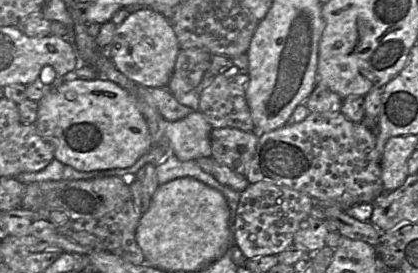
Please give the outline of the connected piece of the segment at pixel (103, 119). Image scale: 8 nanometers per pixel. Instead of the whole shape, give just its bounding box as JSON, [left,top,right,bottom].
[34,77,153,172]

